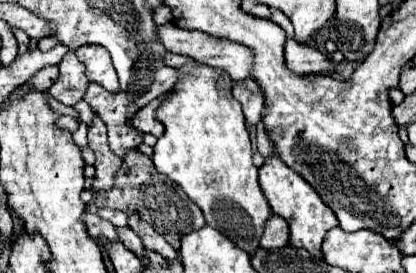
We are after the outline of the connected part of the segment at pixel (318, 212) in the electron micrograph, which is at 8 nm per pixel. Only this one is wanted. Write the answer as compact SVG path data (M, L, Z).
M272 153L272 157L260 167L260 187L268 199L272 213L276 213L288 221L290 247L302 247L302 249L310 251L310 255L322 257L322 239L330 229L338 227L338 219L330 211L330 207L316 195L316 191L298 173L294 173L290 167L286 167L278 159L276 153Z

